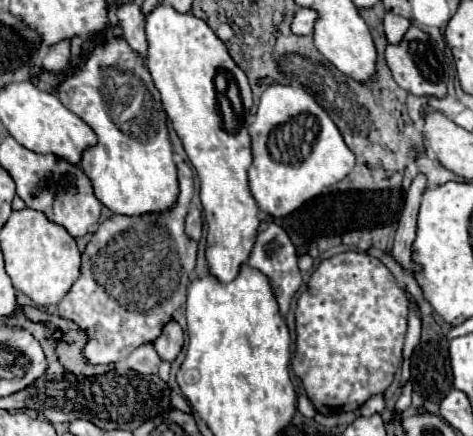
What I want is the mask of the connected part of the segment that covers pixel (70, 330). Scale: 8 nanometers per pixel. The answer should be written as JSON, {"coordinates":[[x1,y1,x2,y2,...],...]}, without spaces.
{"coordinates":[[23,307,23,311,25,311,27,319,31,319,31,321,47,321,47,323,51,323,51,327,63,329,63,341,57,343,57,355,59,355,61,365,69,373,91,377,91,375,107,373,109,369,115,367,113,363,111,365,91,365,91,363,87,363,87,359,83,355,83,347,87,345,87,333,77,323,63,319,63,317,57,317,57,315,45,315,35,307]]}

